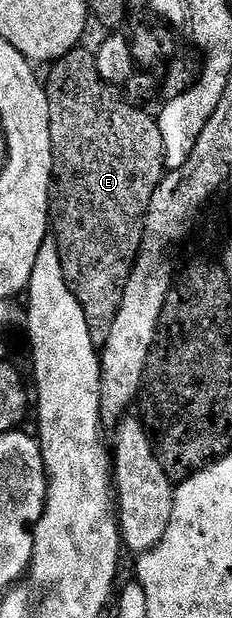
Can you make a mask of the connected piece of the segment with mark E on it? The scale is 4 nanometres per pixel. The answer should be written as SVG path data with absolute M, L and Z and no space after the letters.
M77 47L71 49L66 55L62 55L51 66L46 77L46 88L48 90L48 102L50 103L50 143L52 144L52 197L48 201L48 211L50 214L50 229L58 243L58 251L62 255L62 275L66 275L66 283L70 291L78 299L82 307L82 315L86 315L86 327L90 327L90 339L98 347L110 339L110 327L114 327L114 319L118 315L120 306L120 295L122 286L132 273L136 265L136 258L140 256L141 249L144 248L144 218L148 216L150 199L154 199L154 191L158 183L164 178L166 166L164 163L164 140L160 130L160 122L155 116L152 117L139 105L131 105L128 98L117 86L111 85L102 79L98 73L98 63L96 54L90 48Z

